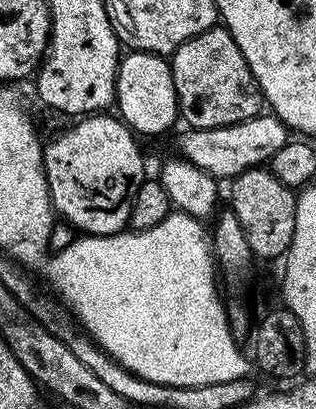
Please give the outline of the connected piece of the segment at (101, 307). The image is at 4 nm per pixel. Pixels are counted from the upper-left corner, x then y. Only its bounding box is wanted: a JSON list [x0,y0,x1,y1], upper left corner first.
[43,212,249,386]

